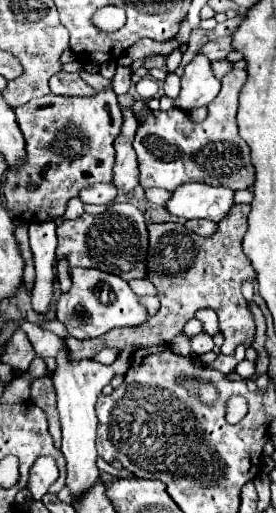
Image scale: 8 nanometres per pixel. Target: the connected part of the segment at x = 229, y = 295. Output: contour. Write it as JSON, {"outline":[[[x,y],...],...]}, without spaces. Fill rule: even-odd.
{"outline":[[[235,205],[235,209],[219,223],[219,229],[213,237],[187,235],[187,231],[179,231],[177,223],[151,223],[149,225],[149,255],[147,267],[151,269],[151,277],[147,277],[159,291],[161,309],[157,315],[149,317],[143,325],[135,329],[113,329],[101,339],[85,339],[79,341],[75,337],[67,337],[67,349],[75,359],[83,359],[85,351],[111,347],[115,351],[131,349],[137,351],[149,345],[169,345],[175,335],[181,333],[185,323],[195,315],[197,309],[209,307],[219,317],[219,333],[225,337],[223,355],[233,355],[237,345],[253,339],[255,321],[251,311],[247,309],[247,301],[241,295],[241,285],[245,281],[253,281],[257,277],[251,261],[243,253],[243,235],[247,233],[247,215],[251,205]],[[183,233],[183,235],[177,235]]]}

